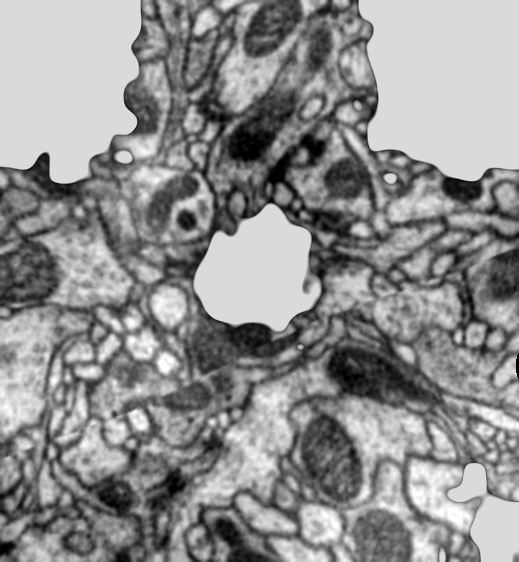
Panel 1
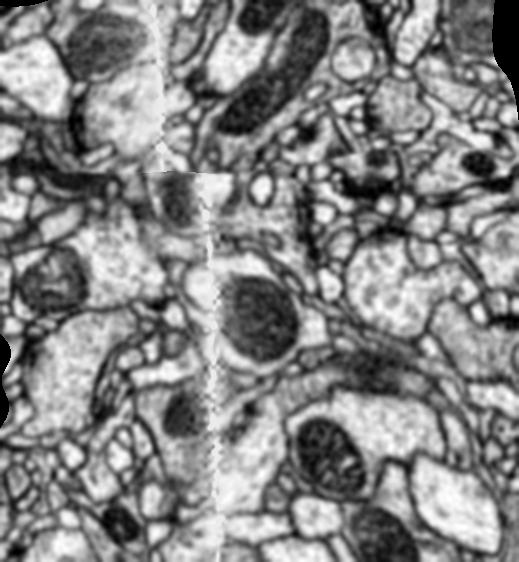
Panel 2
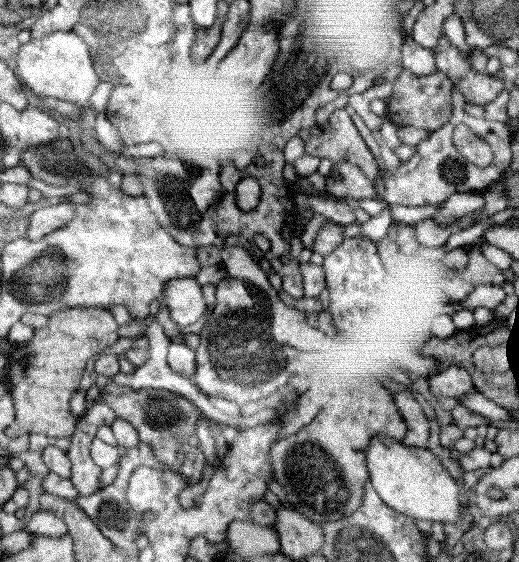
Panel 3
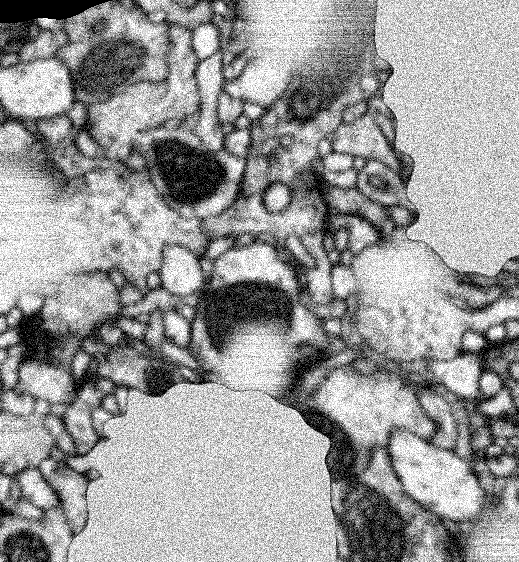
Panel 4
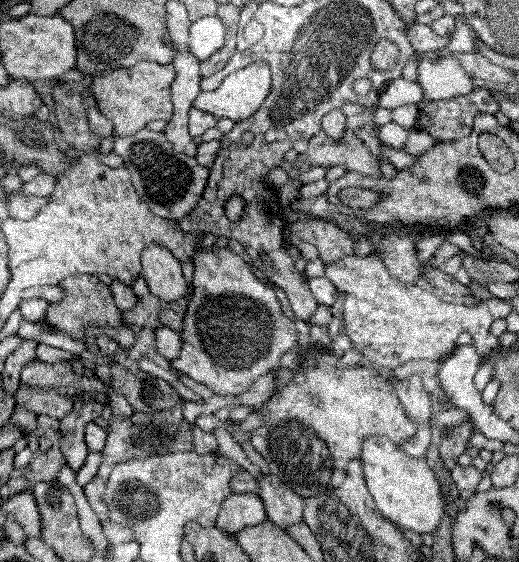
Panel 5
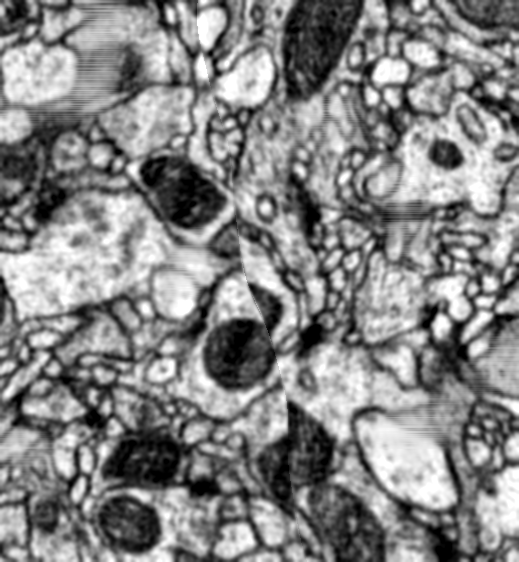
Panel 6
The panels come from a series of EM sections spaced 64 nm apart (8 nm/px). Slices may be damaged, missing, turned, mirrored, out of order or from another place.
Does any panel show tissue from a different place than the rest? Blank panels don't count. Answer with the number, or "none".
none

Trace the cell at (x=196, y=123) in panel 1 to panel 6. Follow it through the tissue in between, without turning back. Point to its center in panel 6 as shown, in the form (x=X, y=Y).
(x=220, y=145)

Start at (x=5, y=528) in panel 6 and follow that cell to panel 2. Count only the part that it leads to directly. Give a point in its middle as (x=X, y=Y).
(x=67, y=518)

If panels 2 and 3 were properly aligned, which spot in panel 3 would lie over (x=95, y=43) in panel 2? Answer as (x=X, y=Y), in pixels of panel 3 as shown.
(x=107, y=16)

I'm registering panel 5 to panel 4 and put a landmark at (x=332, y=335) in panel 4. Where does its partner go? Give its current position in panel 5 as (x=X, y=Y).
(x=321, y=343)

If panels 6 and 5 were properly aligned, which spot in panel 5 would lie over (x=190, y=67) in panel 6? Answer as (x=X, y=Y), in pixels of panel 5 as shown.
(x=176, y=49)

